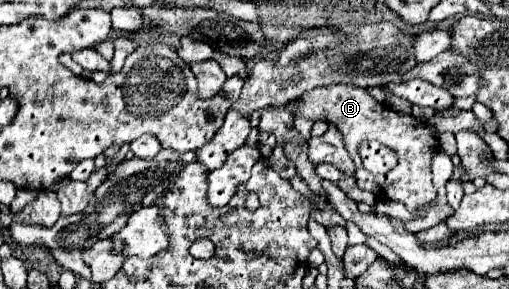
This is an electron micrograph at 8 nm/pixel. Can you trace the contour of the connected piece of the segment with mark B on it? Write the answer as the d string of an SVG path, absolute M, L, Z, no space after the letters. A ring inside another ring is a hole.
M336 84L314 88L302 96L304 106L298 114L314 120L328 118L328 124L334 124L344 134L346 150L352 154L356 164L356 180L360 190L372 192L376 198L396 200L408 206L408 210L416 210L436 198L436 188L432 184L432 158L438 152L438 138L428 124L420 124L412 114L400 114L386 104L376 102L364 88L352 84ZM364 140L378 140L380 144L396 150L398 166L388 174L370 174L362 166L362 158L358 154L358 146Z

